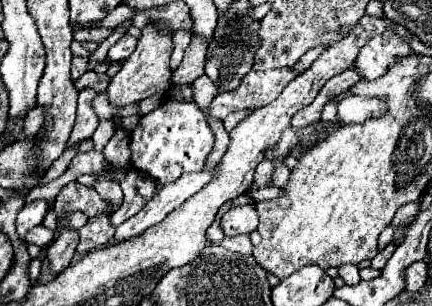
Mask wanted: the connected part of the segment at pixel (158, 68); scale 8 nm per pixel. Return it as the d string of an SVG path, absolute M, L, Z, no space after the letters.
M147 25L147 29L143 29L141 33L143 35L139 39L137 49L131 53L129 59L123 61L121 71L109 83L107 95L111 105L115 107L143 101L155 93L165 93L171 87L171 67L169 67L169 57L173 51L171 33L159 33L159 29L151 29L151 25Z

